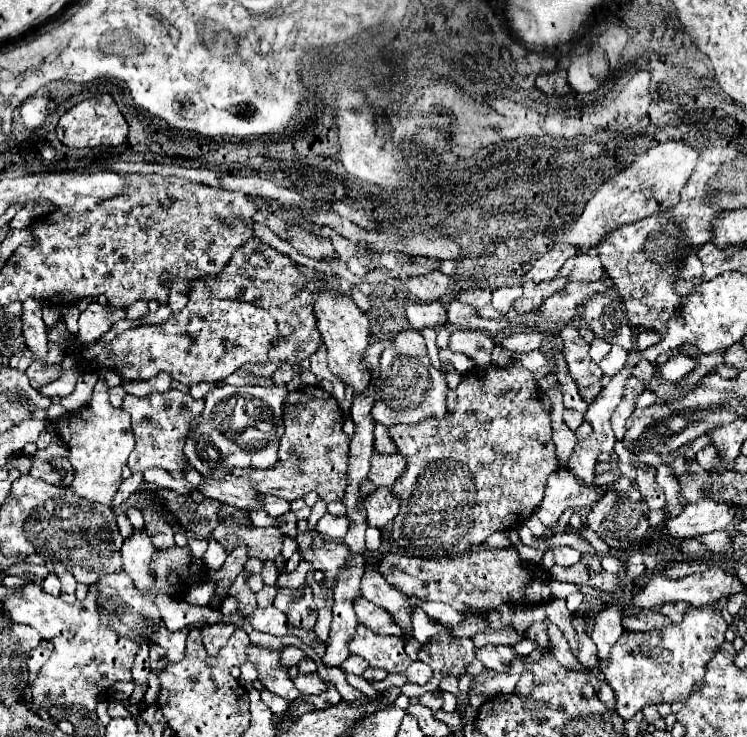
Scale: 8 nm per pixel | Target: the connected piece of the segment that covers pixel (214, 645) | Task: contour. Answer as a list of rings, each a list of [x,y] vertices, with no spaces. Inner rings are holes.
[[[219,623],[219,625],[205,625],[201,629],[203,635],[203,645],[209,655],[217,655],[229,641],[231,633],[235,631],[235,625],[229,623]]]

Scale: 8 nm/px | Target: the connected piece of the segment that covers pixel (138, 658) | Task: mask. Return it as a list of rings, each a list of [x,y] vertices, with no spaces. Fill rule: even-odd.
[[[143,641],[135,656],[135,665],[133,665],[133,681],[135,683],[147,683],[147,677],[151,673],[148,644],[149,642]]]

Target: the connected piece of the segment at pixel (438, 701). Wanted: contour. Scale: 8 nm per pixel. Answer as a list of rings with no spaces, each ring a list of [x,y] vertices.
[[[431,691],[431,693],[425,693],[425,695],[421,695],[419,697],[419,703],[421,705],[425,705],[425,707],[429,707],[433,713],[441,709],[443,705],[443,693],[435,693],[435,691]]]

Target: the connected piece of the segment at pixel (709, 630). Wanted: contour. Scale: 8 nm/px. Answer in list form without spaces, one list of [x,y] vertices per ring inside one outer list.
[[[715,607],[689,609],[679,625],[659,633],[625,631],[613,645],[609,661],[599,665],[607,685],[615,691],[617,713],[623,719],[629,719],[651,703],[685,701],[693,691],[693,683],[697,685],[703,681],[705,665],[725,641],[725,631],[727,623]]]

